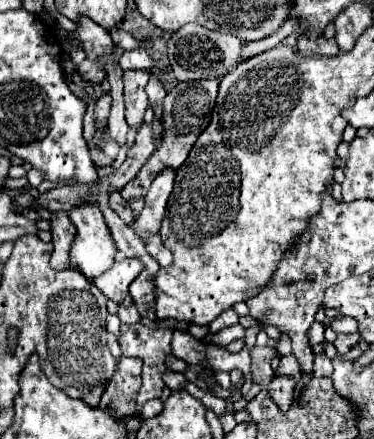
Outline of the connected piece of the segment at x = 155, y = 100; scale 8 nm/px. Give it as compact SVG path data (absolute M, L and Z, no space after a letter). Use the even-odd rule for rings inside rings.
M150 73L148 85L146 85L146 93L148 93L150 105L152 105L152 109L154 109L154 115L156 115L158 119L162 119L162 99L166 97L166 89L164 89L164 85L160 83L158 75Z

